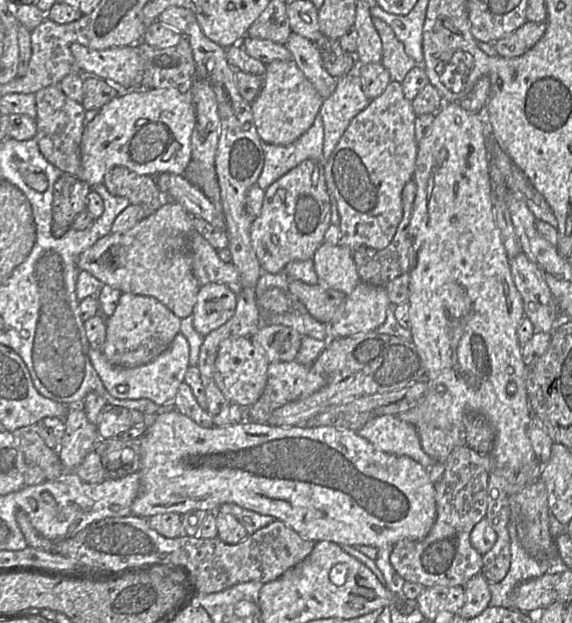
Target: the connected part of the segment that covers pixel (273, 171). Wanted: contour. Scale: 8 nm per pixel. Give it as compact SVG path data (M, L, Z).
M319 114L311 127L289 145L263 143L264 165L256 185L262 189L307 159L320 161L323 152L324 126Z

